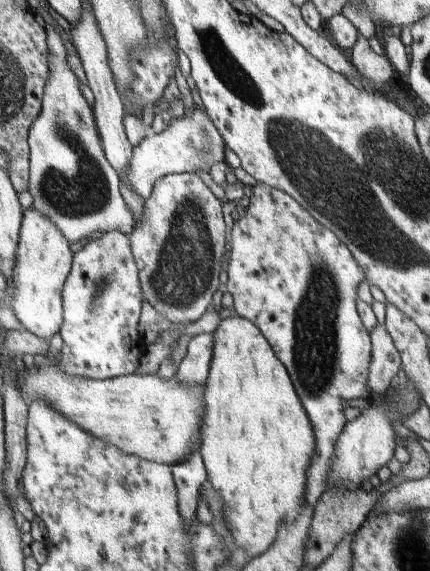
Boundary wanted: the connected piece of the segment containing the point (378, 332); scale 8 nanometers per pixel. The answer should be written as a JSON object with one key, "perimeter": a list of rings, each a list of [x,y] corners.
{"perimeter":[[[377,324],[370,335],[372,358],[367,382],[372,393],[376,393],[379,397],[386,393],[397,379],[397,373],[401,369],[401,357],[384,324]]]}

